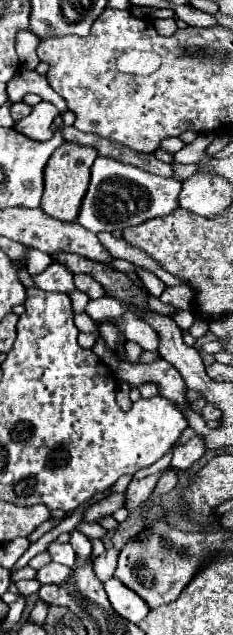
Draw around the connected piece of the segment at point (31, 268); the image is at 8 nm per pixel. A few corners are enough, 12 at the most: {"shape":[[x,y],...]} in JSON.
{"shape":[[29,250],[27,254],[27,272],[37,276],[45,272],[51,260],[45,252]]}

